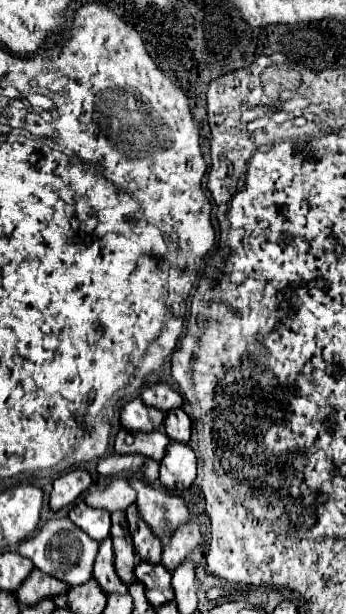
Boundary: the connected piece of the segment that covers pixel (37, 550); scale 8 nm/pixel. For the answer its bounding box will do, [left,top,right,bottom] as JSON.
[19,517,99,587]

